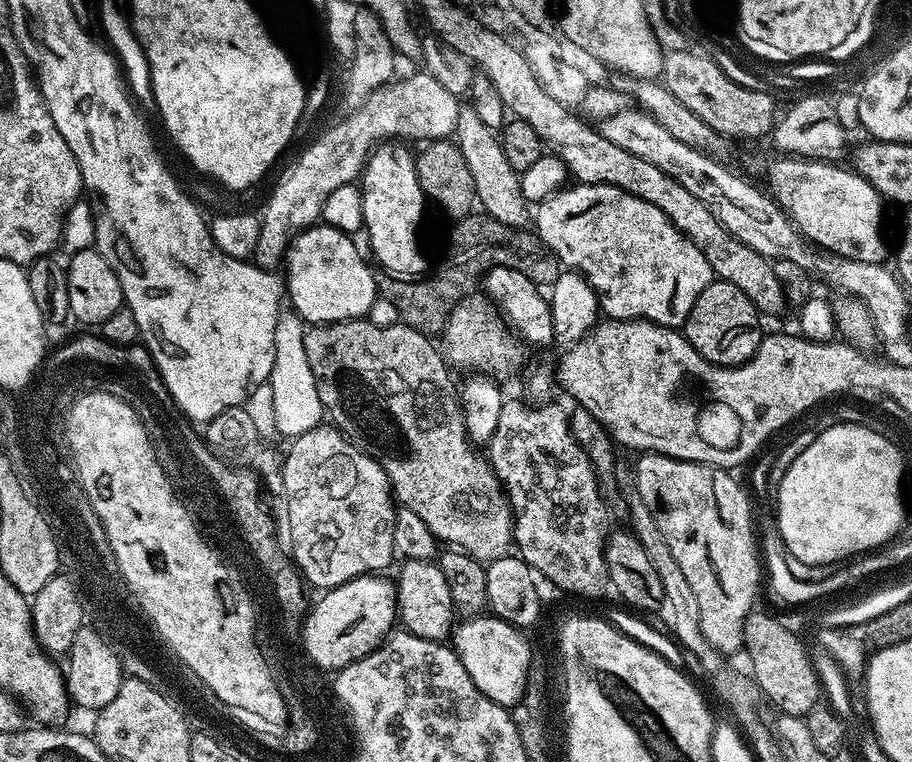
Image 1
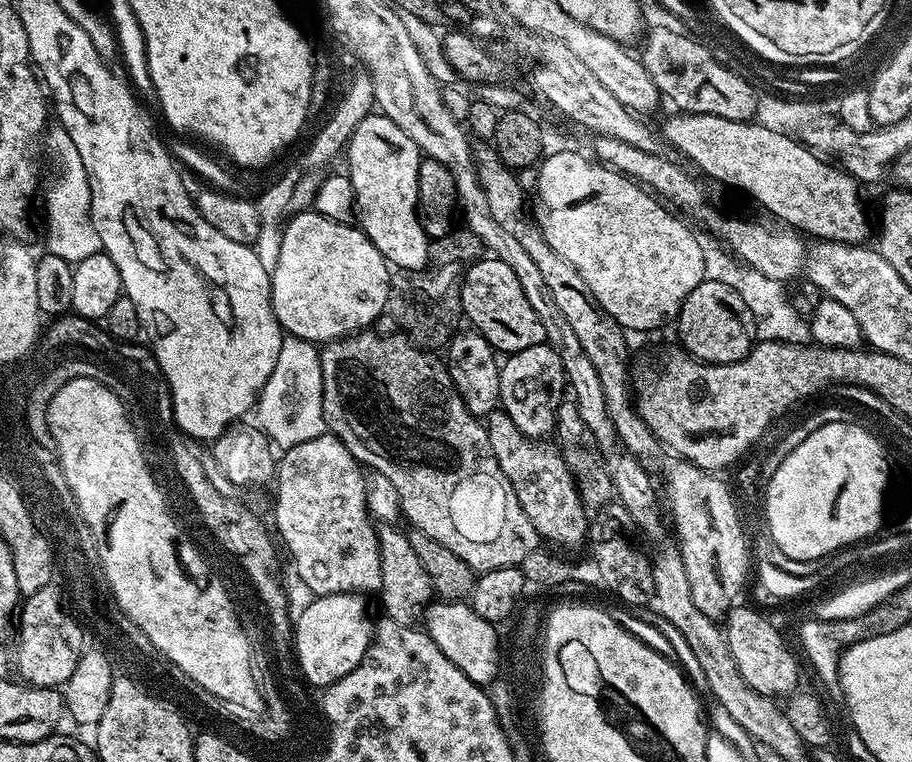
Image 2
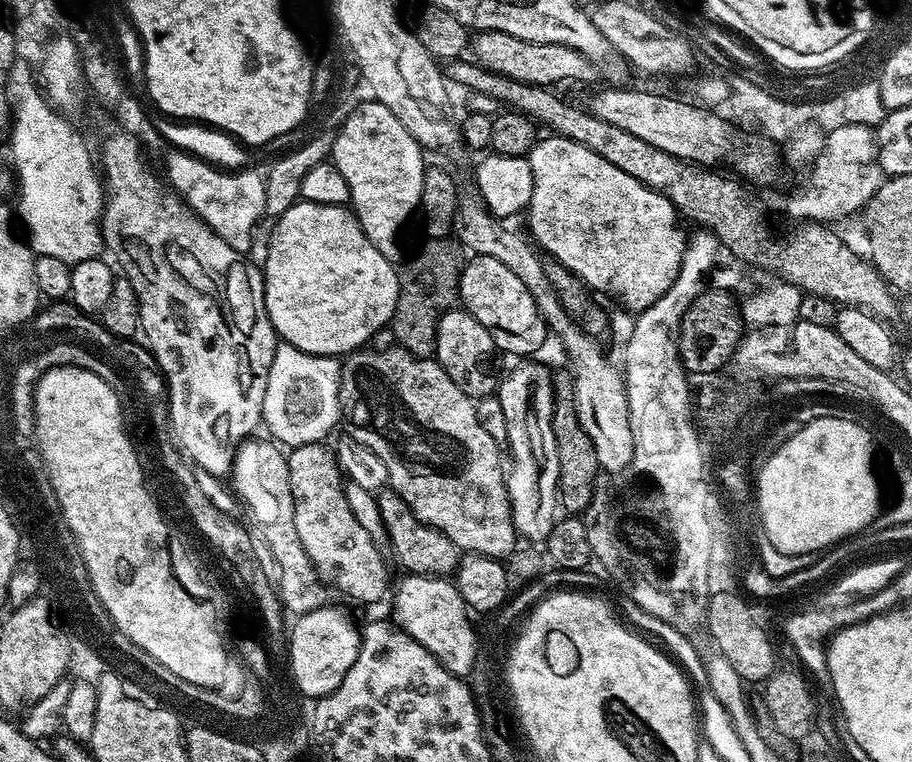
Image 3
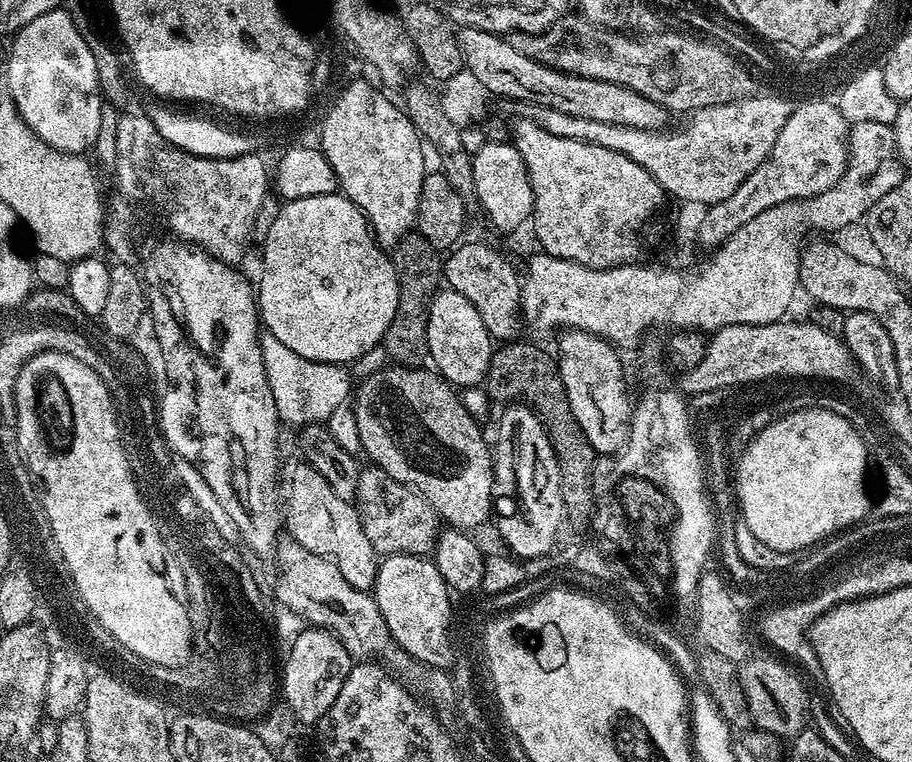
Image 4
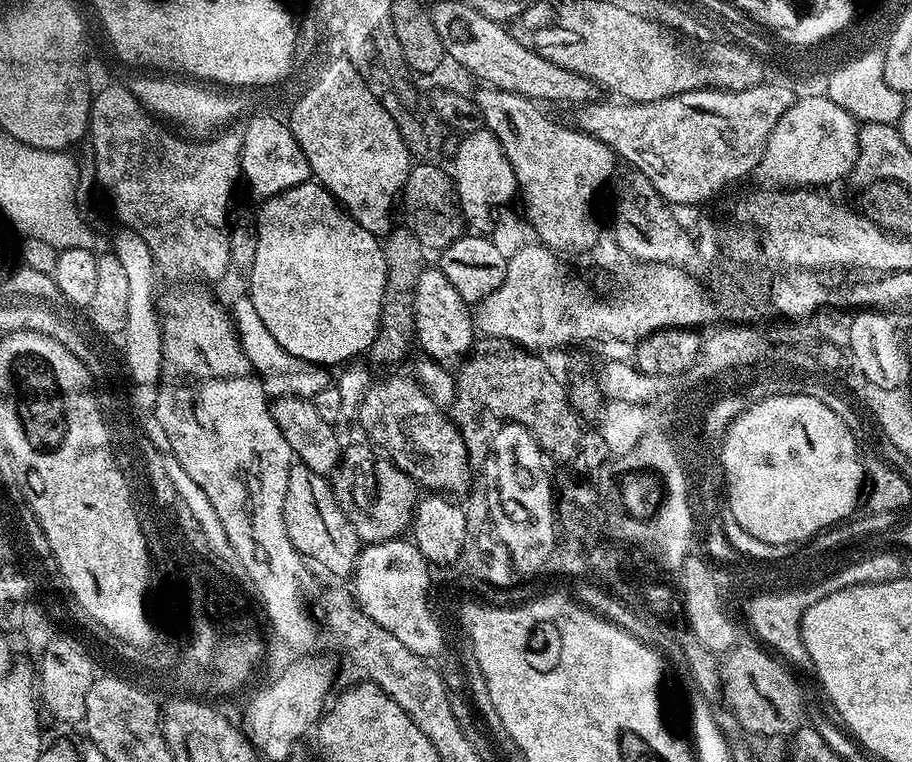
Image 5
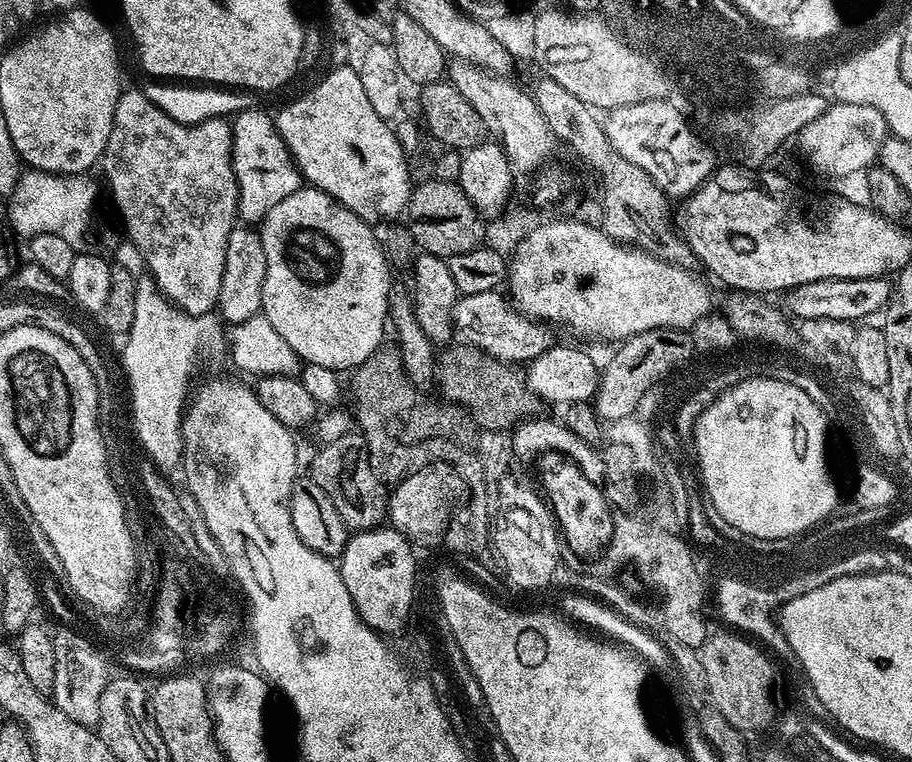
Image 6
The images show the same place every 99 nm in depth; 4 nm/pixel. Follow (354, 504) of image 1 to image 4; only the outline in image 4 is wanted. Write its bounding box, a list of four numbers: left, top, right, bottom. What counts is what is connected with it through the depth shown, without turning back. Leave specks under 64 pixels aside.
[286,466,378,592]

